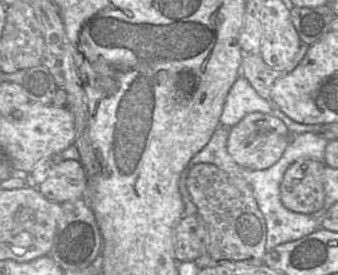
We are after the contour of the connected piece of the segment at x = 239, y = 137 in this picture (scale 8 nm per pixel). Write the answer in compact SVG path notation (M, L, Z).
M253 112L247 114L230 129L227 150L242 167L250 170L268 169L283 155L287 145L297 134L291 134L287 126L270 114Z

